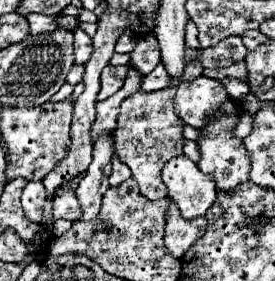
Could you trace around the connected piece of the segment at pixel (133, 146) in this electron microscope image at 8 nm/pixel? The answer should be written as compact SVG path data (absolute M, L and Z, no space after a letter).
M163 88L159 92L135 92L121 104L121 114L115 128L115 152L123 164L131 168L141 194L149 200L167 198L167 186L161 180L163 166L183 154L183 122L173 112L173 96L177 88Z

